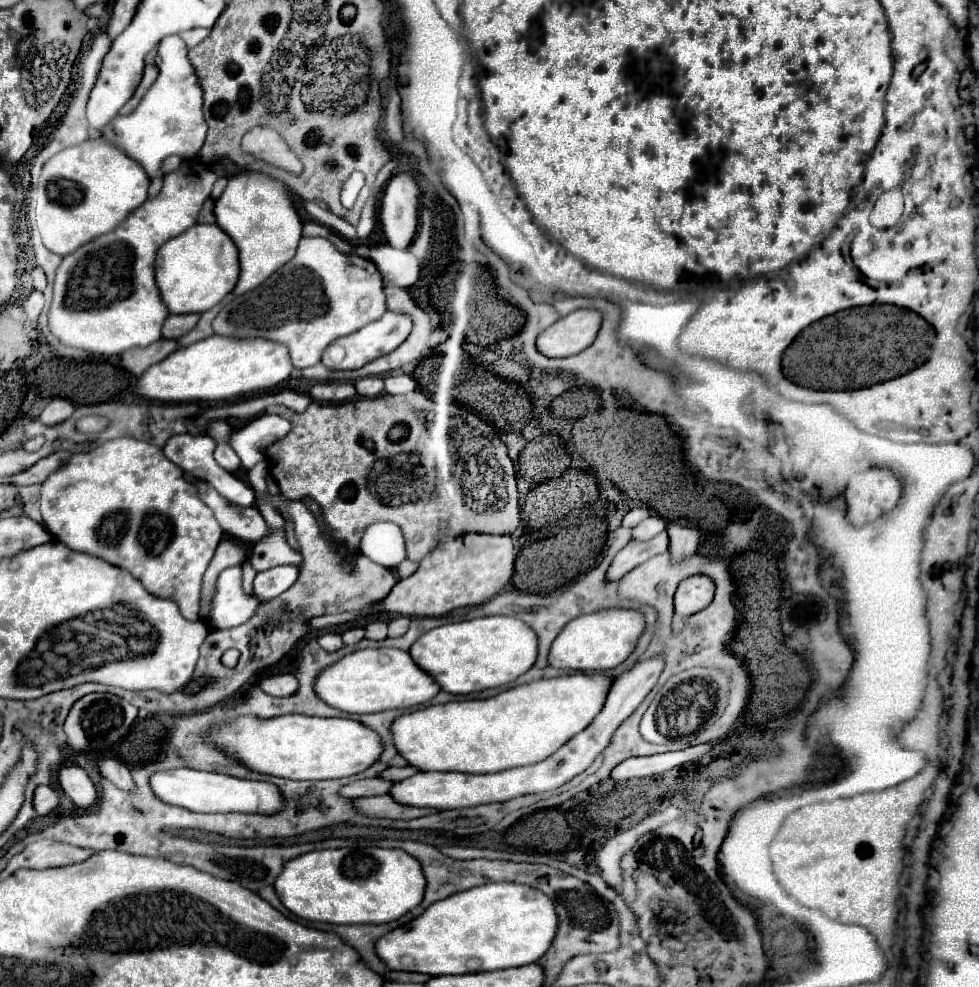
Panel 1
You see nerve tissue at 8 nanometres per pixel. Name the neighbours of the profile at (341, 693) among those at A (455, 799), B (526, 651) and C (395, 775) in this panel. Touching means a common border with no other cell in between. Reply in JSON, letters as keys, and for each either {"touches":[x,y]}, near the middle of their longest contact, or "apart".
{"A":"apart","B":{"touches":[423,670]},"C":"apart"}

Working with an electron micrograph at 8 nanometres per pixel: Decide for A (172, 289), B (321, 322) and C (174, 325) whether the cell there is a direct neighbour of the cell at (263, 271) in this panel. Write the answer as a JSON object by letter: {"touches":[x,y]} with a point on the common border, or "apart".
{"A":{"touches":[237,252]},"B":{"touches":[264,280]},"C":"apart"}

